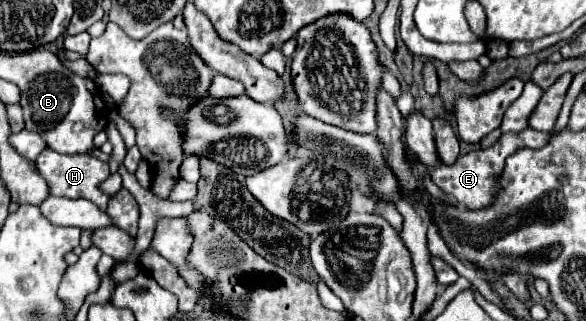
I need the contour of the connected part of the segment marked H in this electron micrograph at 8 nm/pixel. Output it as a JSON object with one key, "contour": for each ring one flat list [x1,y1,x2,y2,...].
{"contour":[[44,148,40,152,40,158,36,158,36,168,40,176,48,182,50,196,64,196,64,198,86,198,100,206,100,210,106,210,110,194,102,192,100,184,110,176,108,164,102,160,96,160,86,154,58,154,50,148]]}

